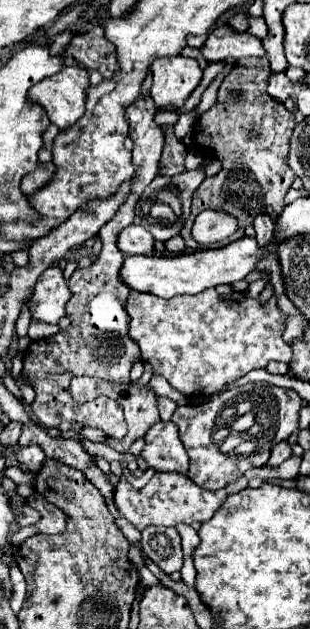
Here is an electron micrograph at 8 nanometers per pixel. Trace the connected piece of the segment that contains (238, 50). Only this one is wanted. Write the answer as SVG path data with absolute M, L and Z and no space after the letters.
M223 25L223 27L215 27L209 33L209 39L203 45L201 53L205 55L205 59L209 63L215 63L215 61L223 61L225 57L233 57L233 59L263 57L265 49L263 49L261 41L257 37L253 37L251 33L239 35L233 29L229 29L227 25Z

